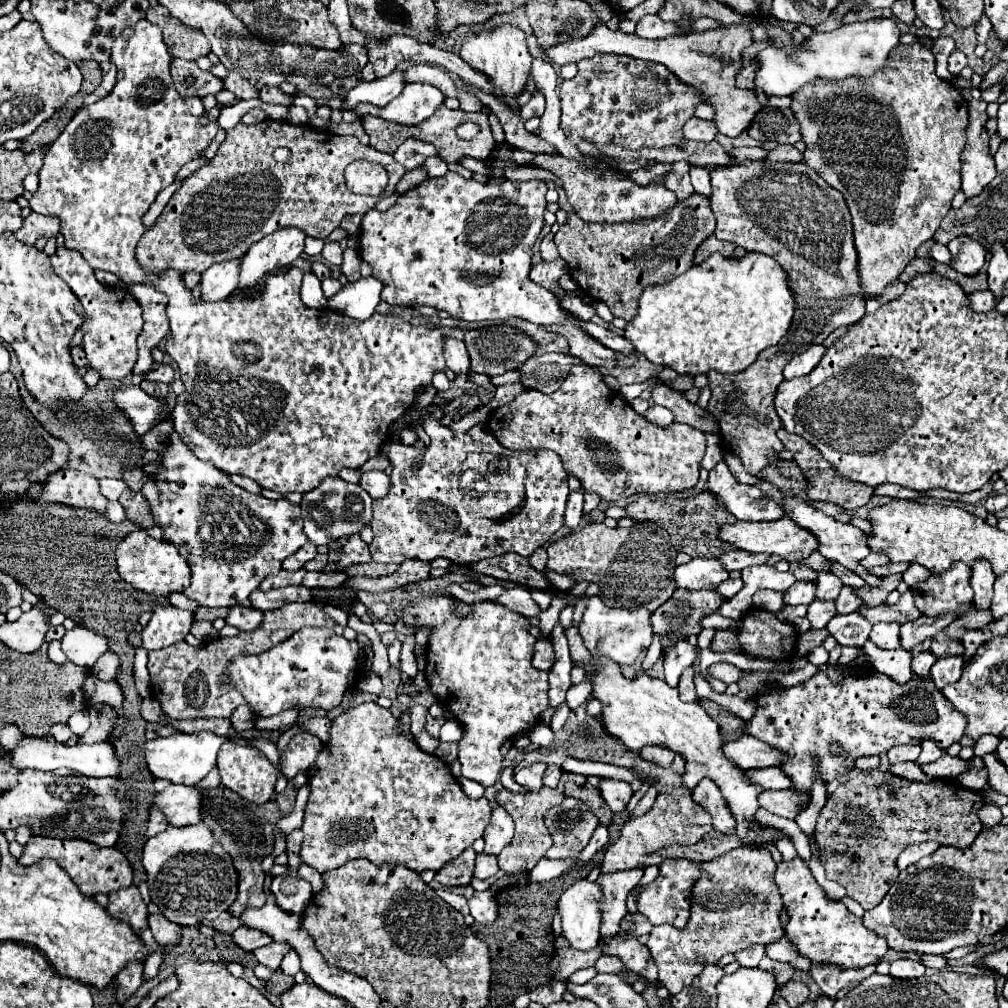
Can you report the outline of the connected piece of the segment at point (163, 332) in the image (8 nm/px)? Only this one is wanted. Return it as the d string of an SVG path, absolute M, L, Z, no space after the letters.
M133 285L129 287L133 297L137 297L139 305L143 307L145 325L139 335L139 359L133 367L133 375L147 375L151 367L155 365L155 359L151 357L151 351L159 347L159 343L169 333L169 323L165 315L165 295L155 293L155 289L149 289L149 285Z

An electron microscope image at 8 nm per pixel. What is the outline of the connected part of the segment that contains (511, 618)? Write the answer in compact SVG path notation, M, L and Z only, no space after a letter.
M421 593L413 601L401 605L401 619L413 631L429 629L431 635L425 653L425 677L429 689L461 723L463 739L459 741L458 759L462 765L462 776L481 781L487 788L495 784L501 773L501 745L519 733L535 729L539 725L539 715L549 707L549 671L539 671L531 665L537 639L529 633L531 623L527 617L495 601L475 601L471 603L471 613L459 617L455 615L455 603L457 599L451 595Z

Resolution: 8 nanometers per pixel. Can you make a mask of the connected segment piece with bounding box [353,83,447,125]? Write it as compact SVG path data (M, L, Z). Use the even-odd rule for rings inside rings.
M409 83L405 87L405 93L393 99L389 105L375 107L369 103L360 103L353 109L353 113L357 115L357 119L371 113L401 125L419 125L421 121L425 121L425 117L431 117L445 103L445 99L445 93L435 85Z

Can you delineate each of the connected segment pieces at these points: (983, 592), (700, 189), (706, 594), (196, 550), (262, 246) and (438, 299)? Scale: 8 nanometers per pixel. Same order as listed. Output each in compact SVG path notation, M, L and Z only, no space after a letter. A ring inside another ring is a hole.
M977 559L973 561L973 605L977 609L989 609L991 599L993 599L993 583L995 583L995 573L989 567L989 561Z
M691 167L691 185L699 195L711 195L711 177L709 171L703 167Z
M675 589L675 593L671 595L669 601L665 601L651 617L651 625L655 629L655 633L659 633L663 637L663 647L669 643L669 637L673 639L685 639L685 635L689 633L699 633L699 621L713 613L715 609L719 609L719 605L723 603L723 599L717 595L717 591L713 589L699 589L699 591L691 591L691 589Z
M173 433L169 441L171 447L163 451L161 459L163 469L155 473L155 483L147 483L143 487L143 495L151 505L155 523L165 531L165 541L177 545L179 553L191 565L191 585L183 589L183 595L195 599L203 607L235 607L237 603L245 601L267 575L277 573L285 557L293 555L297 549L301 549L301 545L307 543L303 533L301 507L283 499L271 501L263 495L253 495L231 483L227 473L217 469L213 463L205 463L189 453L177 433Z
M283 227L253 243L241 259L239 287L255 287L265 275L291 265L303 253L305 233L297 227Z
M451 171L443 177L429 177L415 189L401 195L391 209L373 209L363 217L359 237L361 259L371 265L373 277L383 283L381 299L391 307L413 309L415 305L429 305L463 321L495 321L505 317L521 317L539 325L575 321L601 345L617 353L633 353L633 347L621 335L569 313L551 291L529 279L533 255L531 247L543 229L543 211L547 205L545 193L545 181L505 181L501 185L483 185L475 179L463 179L459 173Z

